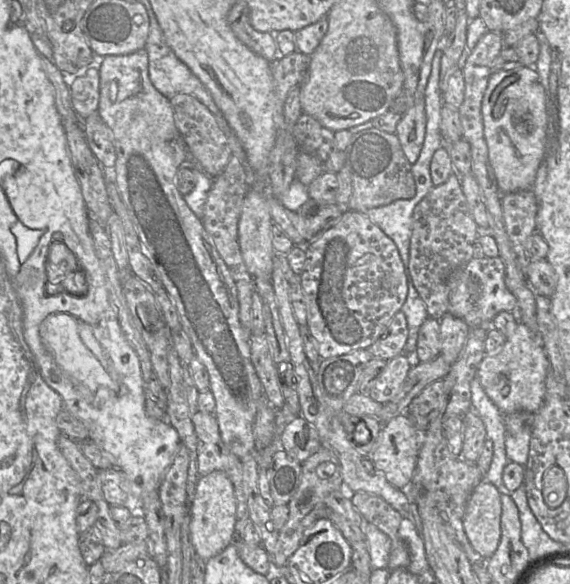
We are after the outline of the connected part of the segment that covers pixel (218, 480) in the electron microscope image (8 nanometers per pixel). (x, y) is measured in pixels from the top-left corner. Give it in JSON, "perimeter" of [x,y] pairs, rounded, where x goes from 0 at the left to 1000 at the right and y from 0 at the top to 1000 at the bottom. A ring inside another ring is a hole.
{"perimeter":[[[377,807],[347,820],[332,875],[333,923],[344,949],[356,959],[382,952],[412,926],[416,860],[411,832],[393,808]]]}

